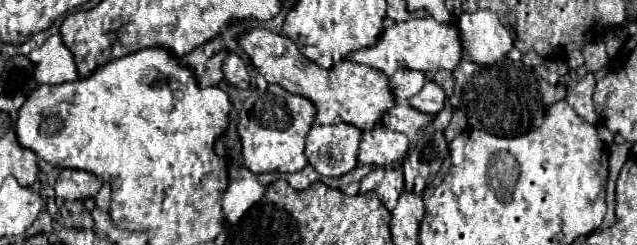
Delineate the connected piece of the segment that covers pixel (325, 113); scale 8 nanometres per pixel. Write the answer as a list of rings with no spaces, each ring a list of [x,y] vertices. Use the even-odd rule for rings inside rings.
[[[253,28],[251,32],[237,38],[241,48],[251,58],[255,70],[271,84],[285,88],[291,94],[297,94],[309,100],[315,108],[315,124],[351,124],[363,132],[379,128],[381,118],[395,106],[395,96],[389,88],[389,80],[385,74],[357,64],[353,60],[341,60],[341,64],[331,70],[317,68],[309,62],[295,44],[281,32]]]

